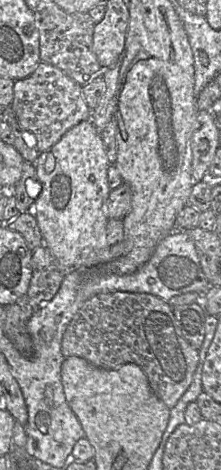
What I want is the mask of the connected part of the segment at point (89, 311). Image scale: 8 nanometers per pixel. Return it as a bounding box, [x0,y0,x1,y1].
[61,291,199,410]

